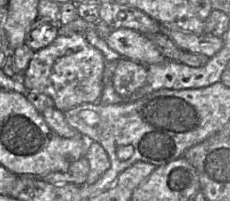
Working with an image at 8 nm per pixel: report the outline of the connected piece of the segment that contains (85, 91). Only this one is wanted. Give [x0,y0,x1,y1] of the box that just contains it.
[21,33,105,112]

